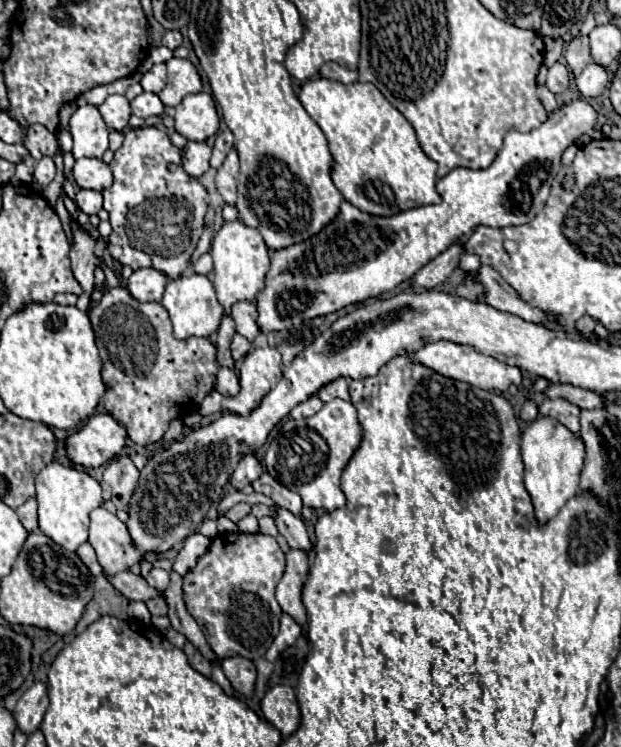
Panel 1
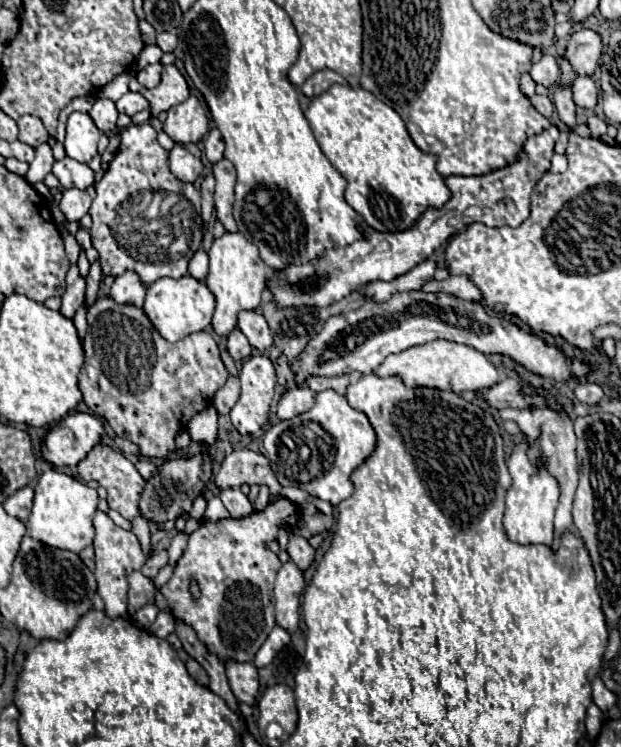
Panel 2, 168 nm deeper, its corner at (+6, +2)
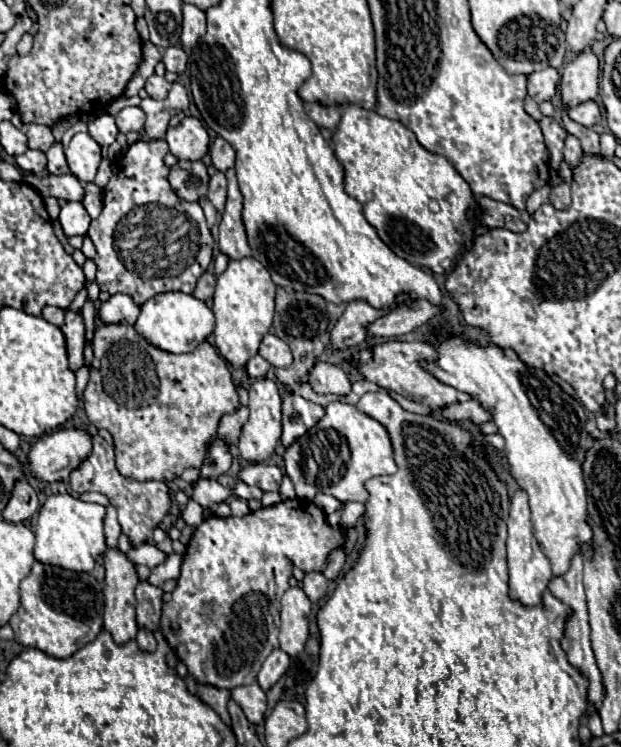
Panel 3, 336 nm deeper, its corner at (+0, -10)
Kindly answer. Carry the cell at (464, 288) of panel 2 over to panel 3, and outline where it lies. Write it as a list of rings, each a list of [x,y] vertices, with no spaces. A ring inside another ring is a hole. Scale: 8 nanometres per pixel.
[[[417,300],[411,306],[401,306],[373,324],[367,326],[367,338],[397,338],[407,332],[413,332],[415,328],[427,324],[435,314],[439,314],[441,308],[429,304],[427,300]]]

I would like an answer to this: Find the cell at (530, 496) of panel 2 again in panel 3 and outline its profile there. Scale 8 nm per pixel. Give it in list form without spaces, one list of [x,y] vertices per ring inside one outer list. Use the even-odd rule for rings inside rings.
[[[517,490],[511,498],[511,510],[509,510],[509,538],[507,538],[507,566],[509,566],[509,596],[513,600],[519,600],[523,606],[537,606],[541,604],[541,596],[547,590],[547,584],[551,582],[551,566],[547,556],[541,552],[537,540],[533,538],[533,526],[529,520],[529,504],[527,494],[523,490]]]

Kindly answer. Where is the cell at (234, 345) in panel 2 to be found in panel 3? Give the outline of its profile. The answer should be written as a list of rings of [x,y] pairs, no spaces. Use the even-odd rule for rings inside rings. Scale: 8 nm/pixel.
[[[255,356],[255,358],[251,358],[251,360],[247,362],[247,372],[249,372],[249,376],[251,376],[253,380],[265,378],[269,370],[271,370],[271,364],[269,364],[265,358],[261,358],[261,356]]]

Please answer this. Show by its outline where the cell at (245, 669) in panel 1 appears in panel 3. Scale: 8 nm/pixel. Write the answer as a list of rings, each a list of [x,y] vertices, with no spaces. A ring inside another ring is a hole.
[[[259,684],[237,686],[231,690],[231,696],[241,706],[243,714],[251,724],[259,724],[263,720],[267,710],[267,698],[265,698],[265,692],[259,688]]]

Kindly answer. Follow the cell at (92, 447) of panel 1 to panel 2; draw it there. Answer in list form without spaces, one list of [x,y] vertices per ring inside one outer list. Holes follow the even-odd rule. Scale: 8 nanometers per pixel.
[[[73,412],[45,436],[43,458],[55,466],[77,466],[97,444],[101,444],[103,436],[101,418]]]

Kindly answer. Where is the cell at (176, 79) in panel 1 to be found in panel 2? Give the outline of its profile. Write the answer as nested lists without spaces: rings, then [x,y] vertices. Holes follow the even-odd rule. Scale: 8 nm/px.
[[[175,64],[163,66],[163,76],[159,86],[151,90],[143,90],[143,96],[151,102],[151,112],[157,116],[163,110],[169,110],[189,98],[189,86],[183,74],[177,70]]]

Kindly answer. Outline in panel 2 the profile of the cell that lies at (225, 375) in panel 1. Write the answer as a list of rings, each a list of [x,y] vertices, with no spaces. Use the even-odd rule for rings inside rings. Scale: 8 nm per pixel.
[[[229,376],[227,382],[215,392],[213,406],[217,408],[219,414],[227,414],[231,410],[231,406],[237,402],[237,398],[239,398],[239,378]]]

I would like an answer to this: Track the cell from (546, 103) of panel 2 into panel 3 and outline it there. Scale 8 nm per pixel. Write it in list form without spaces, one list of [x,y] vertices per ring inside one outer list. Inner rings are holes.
[[[541,116],[539,126],[541,126],[541,130],[543,130],[545,144],[547,144],[549,154],[551,154],[551,168],[553,168],[553,170],[559,170],[559,166],[561,166],[561,162],[563,162],[563,142],[565,142],[565,138],[567,138],[569,134],[567,134],[567,130],[565,130],[555,118]]]

